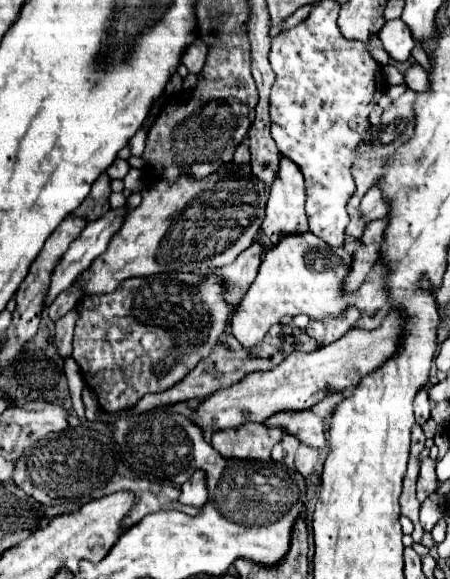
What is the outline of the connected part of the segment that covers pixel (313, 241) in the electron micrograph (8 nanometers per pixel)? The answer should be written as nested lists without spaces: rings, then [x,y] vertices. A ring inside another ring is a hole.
[[[307,233],[283,235],[281,241],[265,251],[259,275],[245,295],[241,307],[231,319],[231,331],[241,345],[257,345],[271,325],[287,313],[305,313],[311,319],[325,319],[327,315],[341,315],[347,307],[341,283],[351,267],[351,255],[345,249],[331,249],[323,239]]]

